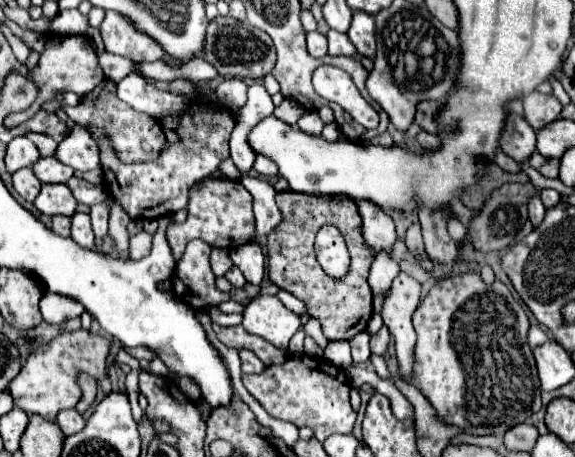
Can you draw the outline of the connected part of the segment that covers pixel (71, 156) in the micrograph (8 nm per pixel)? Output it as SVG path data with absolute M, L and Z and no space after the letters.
M74 125L72 133L58 143L54 157L76 169L76 171L90 171L90 169L98 169L100 167L100 155L98 155L98 145L92 139L92 135L88 133L88 129L84 125Z

